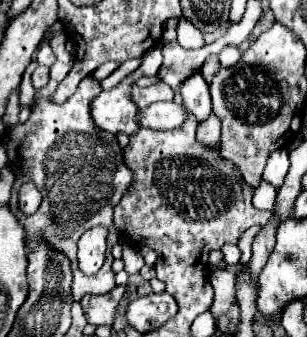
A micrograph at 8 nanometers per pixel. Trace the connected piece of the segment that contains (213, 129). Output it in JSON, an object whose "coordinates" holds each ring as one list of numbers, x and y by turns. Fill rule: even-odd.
{"coordinates":[[215,114,209,116,205,122,201,122,197,128,197,140,199,144,203,142,203,146,217,146,219,136,221,136,221,124]]}

